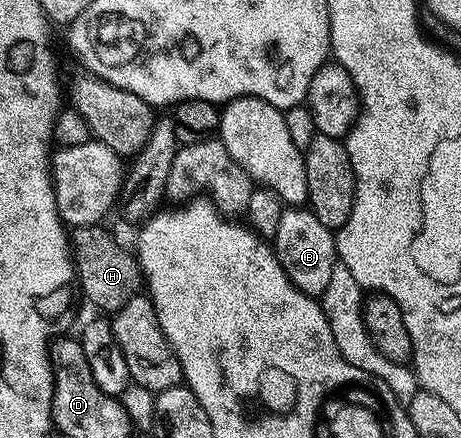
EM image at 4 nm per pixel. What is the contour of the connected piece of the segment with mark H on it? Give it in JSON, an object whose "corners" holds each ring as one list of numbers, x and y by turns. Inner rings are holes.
{"corners":[[76,227,70,233,70,250,74,266,74,277,78,289,88,296,92,305,105,309,105,314,115,314,131,297,137,296,142,289,142,274,140,262,136,260,135,252,123,249,116,241,100,234,96,227]]}

